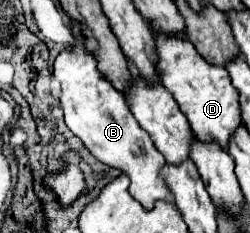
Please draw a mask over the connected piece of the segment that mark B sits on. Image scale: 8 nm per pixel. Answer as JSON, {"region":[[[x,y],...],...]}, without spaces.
{"region":[[[70,20],[70,24],[74,44],[58,52],[52,66],[52,76],[62,86],[60,108],[64,112],[64,122],[82,140],[82,144],[90,150],[94,158],[98,158],[106,166],[118,168],[128,174],[130,194],[134,194],[134,198],[142,206],[146,206],[146,210],[150,210],[156,200],[164,200],[170,196],[170,190],[158,174],[164,166],[164,158],[156,150],[150,134],[146,134],[146,130],[138,126],[122,94],[114,90],[114,86],[104,78],[100,70],[96,70],[96,58],[84,48],[86,38],[82,36],[80,24],[76,20]]]}

